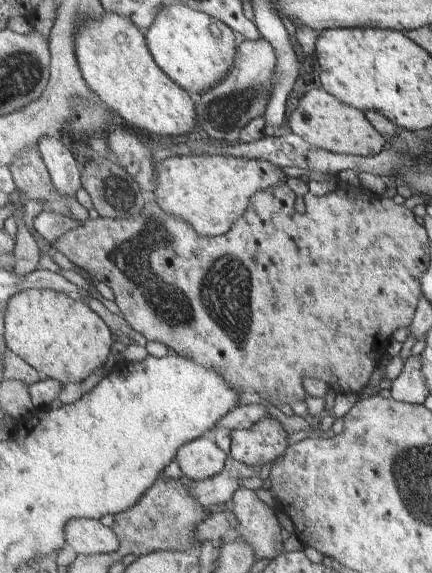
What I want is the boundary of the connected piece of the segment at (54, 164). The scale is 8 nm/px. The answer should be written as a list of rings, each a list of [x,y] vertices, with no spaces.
[[[42,136],[37,147],[62,195],[74,197],[79,190],[83,190],[82,166],[63,141],[52,136]]]

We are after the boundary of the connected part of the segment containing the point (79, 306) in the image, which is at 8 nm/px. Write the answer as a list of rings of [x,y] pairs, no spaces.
[[[27,289],[14,295],[5,310],[5,340],[13,351],[36,368],[42,378],[79,382],[107,364],[113,333],[87,304],[53,289]]]

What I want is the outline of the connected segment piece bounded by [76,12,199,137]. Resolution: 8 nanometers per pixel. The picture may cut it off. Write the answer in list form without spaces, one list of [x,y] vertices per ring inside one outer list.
[[[106,12],[102,19],[86,21],[80,25],[76,33],[76,47],[78,61],[88,85],[101,102],[119,116],[120,121],[132,128],[146,132],[151,137],[179,136],[179,134],[193,136],[198,133],[198,110],[196,104],[193,103],[191,94],[158,65],[148,47],[145,32],[131,19],[123,15]]]

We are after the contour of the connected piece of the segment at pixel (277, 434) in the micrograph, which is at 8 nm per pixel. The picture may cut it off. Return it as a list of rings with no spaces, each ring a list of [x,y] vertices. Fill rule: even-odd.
[[[264,417],[250,429],[233,431],[231,456],[251,466],[263,466],[286,453],[291,445],[289,433],[276,419]]]

